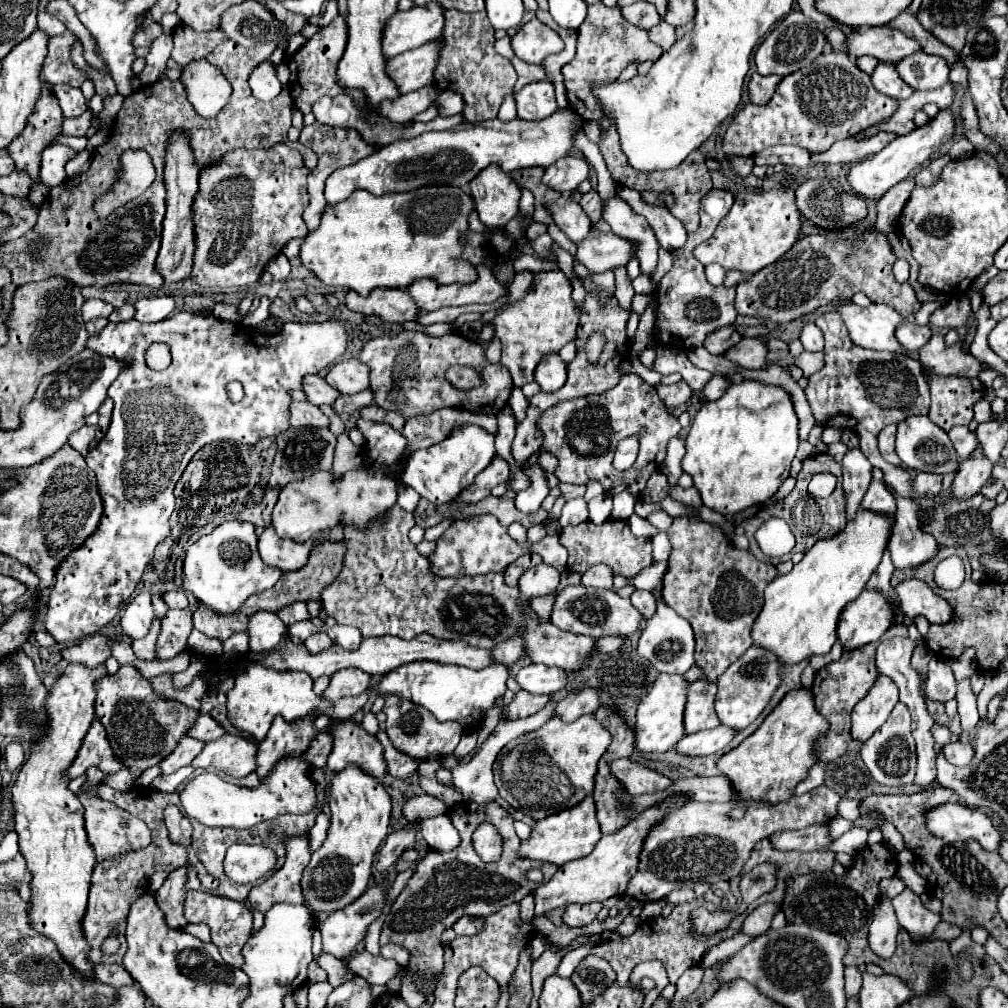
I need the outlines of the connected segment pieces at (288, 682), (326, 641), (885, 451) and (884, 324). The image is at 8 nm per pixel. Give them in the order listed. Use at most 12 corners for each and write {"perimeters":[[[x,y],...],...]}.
{"perimeters":[[[247,666],[229,722],[265,738],[275,716],[351,718],[367,694],[329,702],[301,672]],[[313,634],[305,642],[311,654],[331,648],[327,634]],[[897,424],[881,430],[879,452],[889,464],[899,466],[895,454]],[[841,302],[857,346],[901,352],[895,326],[903,316],[887,304]]]}

